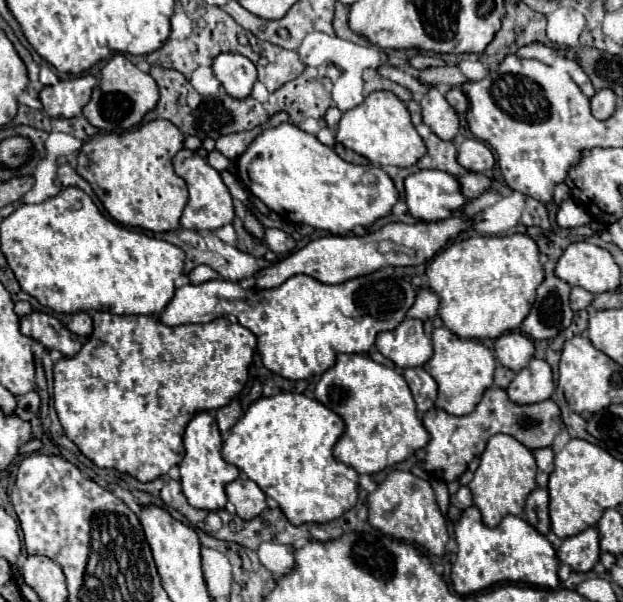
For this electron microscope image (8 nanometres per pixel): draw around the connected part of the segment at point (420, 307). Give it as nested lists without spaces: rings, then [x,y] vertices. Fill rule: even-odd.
[[[416,288],[416,300],[406,316],[418,318],[418,320],[434,318],[438,312],[438,304],[440,304],[440,298],[430,288]]]

